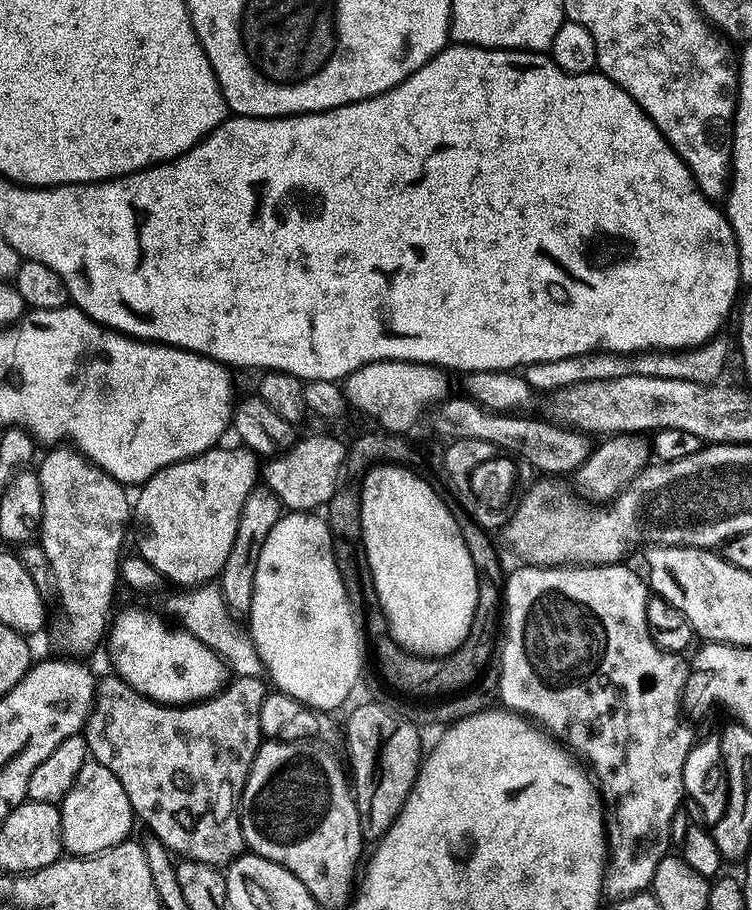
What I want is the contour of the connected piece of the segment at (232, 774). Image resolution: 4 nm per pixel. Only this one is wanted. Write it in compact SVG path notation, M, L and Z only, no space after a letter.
M116 674L98 684L92 715L86 725L91 759L97 760L126 790L135 819L149 828L151 835L180 858L203 864L224 866L245 851L238 805L244 784L262 743L259 715L266 695L265 681L259 676L233 679L219 694L207 700L173 706L151 700L136 692Z

